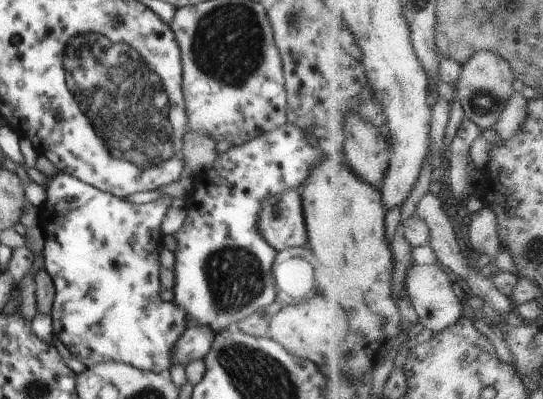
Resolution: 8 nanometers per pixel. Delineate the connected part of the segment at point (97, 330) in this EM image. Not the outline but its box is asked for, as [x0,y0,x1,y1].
[38,172,187,374]

